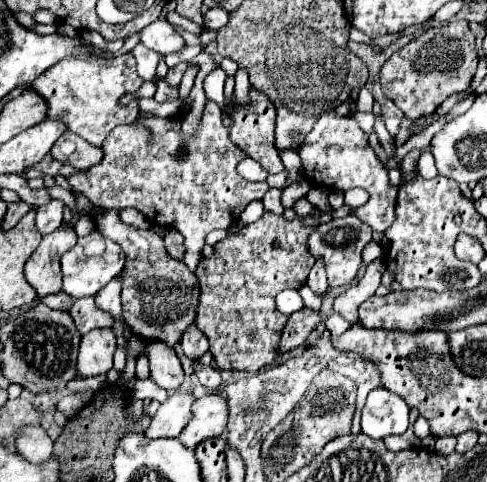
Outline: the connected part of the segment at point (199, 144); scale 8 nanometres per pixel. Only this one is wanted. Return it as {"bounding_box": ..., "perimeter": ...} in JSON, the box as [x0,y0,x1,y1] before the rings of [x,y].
{"bounding_box":[68,101,270,273],"perimeter":[[[206,101],[200,131],[194,137],[186,137],[182,131],[168,131],[164,135],[154,135],[152,131],[146,131],[146,127],[142,125],[120,125],[104,139],[102,153],[104,157],[98,165],[94,165],[88,171],[70,175],[68,177],[70,185],[82,195],[86,195],[96,207],[104,209],[134,207],[140,213],[144,213],[150,223],[160,223],[164,227],[180,231],[184,235],[184,245],[186,245],[184,263],[192,273],[196,273],[198,265],[204,261],[202,247],[206,243],[206,235],[214,229],[228,229],[240,217],[242,209],[250,201],[262,199],[264,193],[270,189],[264,181],[250,183],[238,175],[236,163],[242,157],[246,157],[246,153],[240,151],[236,143],[230,141],[230,133],[220,119],[220,107],[214,101]]]}

